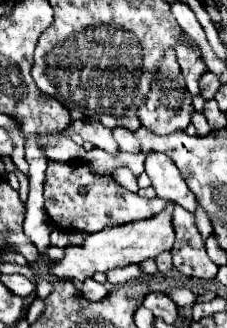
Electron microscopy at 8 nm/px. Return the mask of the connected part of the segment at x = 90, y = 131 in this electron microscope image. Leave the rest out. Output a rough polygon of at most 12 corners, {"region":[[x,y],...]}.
{"region":[[96,120],[70,124],[60,136],[82,136],[108,154],[118,154],[116,140]]}

